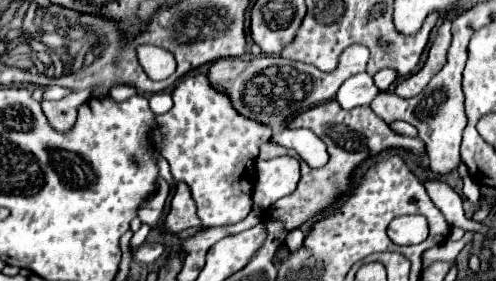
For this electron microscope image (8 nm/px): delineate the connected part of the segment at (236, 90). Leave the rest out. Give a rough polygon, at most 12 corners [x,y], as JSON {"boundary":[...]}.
{"boundary":[[350,46],[338,70],[282,56],[214,60],[206,76],[238,114],[280,128],[366,70]]}

